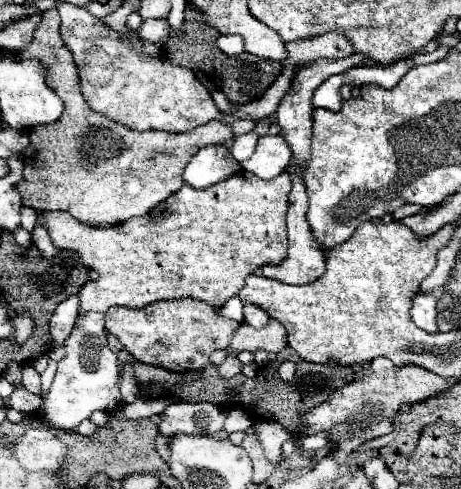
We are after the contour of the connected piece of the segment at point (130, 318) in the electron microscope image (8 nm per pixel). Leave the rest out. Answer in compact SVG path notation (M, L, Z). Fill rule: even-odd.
M194 298L160 300L146 308L122 308L114 306L106 312L106 328L114 334L124 348L144 364L160 366L172 372L186 372L206 368L210 354L220 348L228 348L240 322L218 316L218 308Z

